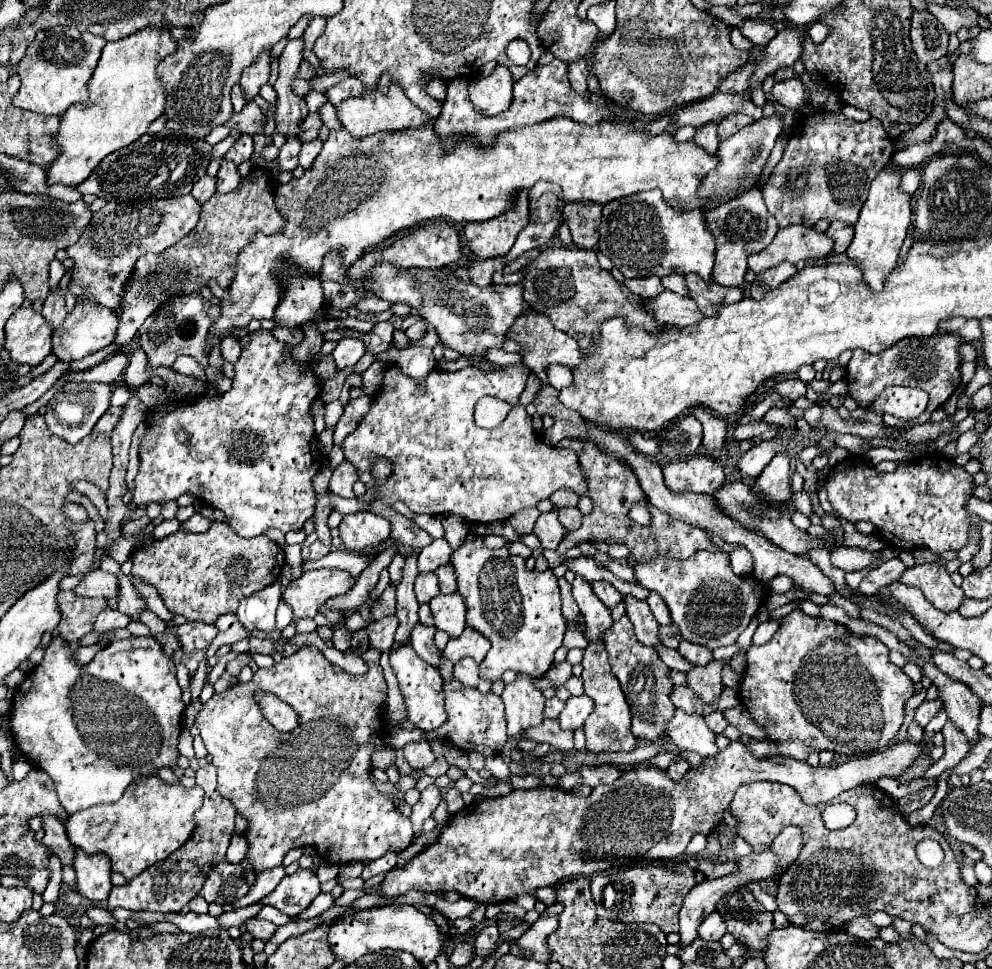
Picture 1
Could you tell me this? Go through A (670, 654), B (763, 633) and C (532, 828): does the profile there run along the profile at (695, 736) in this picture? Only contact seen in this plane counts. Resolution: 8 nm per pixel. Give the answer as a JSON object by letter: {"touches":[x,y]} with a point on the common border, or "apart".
{"A":"apart","B":"apart","C":{"touches":[712,755]}}

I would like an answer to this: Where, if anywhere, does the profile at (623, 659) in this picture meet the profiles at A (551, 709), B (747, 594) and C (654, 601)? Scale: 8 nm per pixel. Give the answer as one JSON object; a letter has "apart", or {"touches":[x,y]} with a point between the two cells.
{"A":"apart","B":"apart","C":"apart"}

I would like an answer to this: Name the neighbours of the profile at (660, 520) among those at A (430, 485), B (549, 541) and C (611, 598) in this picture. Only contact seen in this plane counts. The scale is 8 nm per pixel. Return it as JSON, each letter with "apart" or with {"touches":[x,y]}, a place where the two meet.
{"A":{"touches":[579,465]},"B":{"touches":[561,540]},"C":"apart"}

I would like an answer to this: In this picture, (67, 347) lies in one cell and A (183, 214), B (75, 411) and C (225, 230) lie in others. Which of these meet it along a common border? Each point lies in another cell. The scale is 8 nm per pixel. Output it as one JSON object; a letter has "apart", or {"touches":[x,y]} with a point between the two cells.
{"A":{"touches":[98,304]},"B":"apart","C":{"touches":[118,326]}}

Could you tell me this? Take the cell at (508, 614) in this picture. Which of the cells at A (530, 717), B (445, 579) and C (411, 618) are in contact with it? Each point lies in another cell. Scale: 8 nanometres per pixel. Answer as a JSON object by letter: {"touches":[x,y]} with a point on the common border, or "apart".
{"A":{"touches":[526,674]},"B":{"touches":[455,575]},"C":"apart"}

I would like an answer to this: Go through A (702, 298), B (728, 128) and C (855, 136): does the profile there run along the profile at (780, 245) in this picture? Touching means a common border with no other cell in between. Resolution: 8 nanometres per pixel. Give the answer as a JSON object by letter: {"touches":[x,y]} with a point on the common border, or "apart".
{"A":"apart","B":"apart","C":{"touches":[796,224]}}

